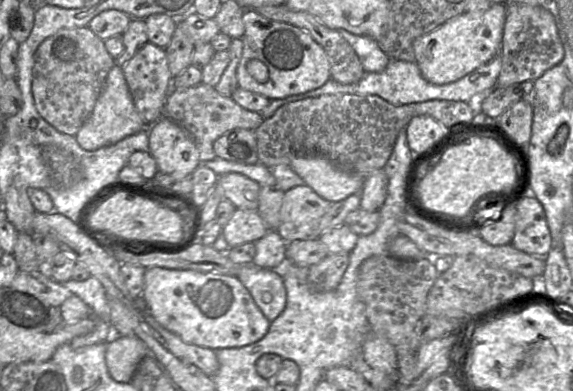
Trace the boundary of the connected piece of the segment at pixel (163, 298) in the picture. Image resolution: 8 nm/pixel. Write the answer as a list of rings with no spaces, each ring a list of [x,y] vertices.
[[[148,268],[141,299],[145,300],[148,312],[164,328],[188,344],[212,350],[253,344],[267,334],[271,324],[237,276]]]

